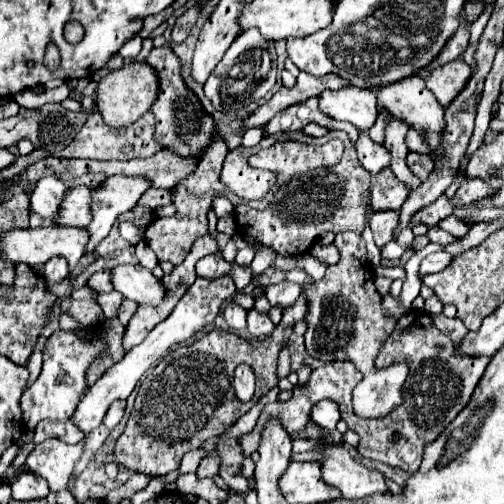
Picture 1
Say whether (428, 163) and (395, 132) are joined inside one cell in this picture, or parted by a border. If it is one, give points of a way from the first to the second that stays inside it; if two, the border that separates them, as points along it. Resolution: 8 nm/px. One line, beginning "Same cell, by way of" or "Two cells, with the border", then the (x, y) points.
Two cells, with the border (409, 151), (407, 156), (407, 164), (410, 170), (421, 180), (421, 182)

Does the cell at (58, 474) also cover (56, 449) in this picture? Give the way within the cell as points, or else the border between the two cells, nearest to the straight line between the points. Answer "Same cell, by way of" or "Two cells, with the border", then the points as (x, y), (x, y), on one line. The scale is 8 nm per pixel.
Same cell, by way of (60, 462)

